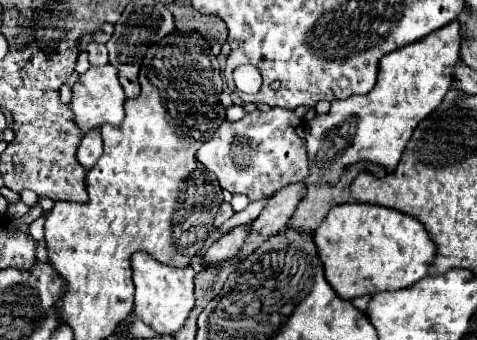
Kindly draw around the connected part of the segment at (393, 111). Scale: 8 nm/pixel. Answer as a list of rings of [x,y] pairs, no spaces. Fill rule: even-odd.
[[[455,19],[429,33],[425,39],[385,55],[379,63],[377,85],[371,93],[333,101],[327,115],[311,119],[307,123],[307,153],[311,169],[305,177],[305,185],[315,181],[337,183],[341,169],[357,161],[379,163],[387,171],[393,171],[411,139],[411,131],[441,105],[445,93],[451,89],[459,49],[461,25],[459,19]]]

